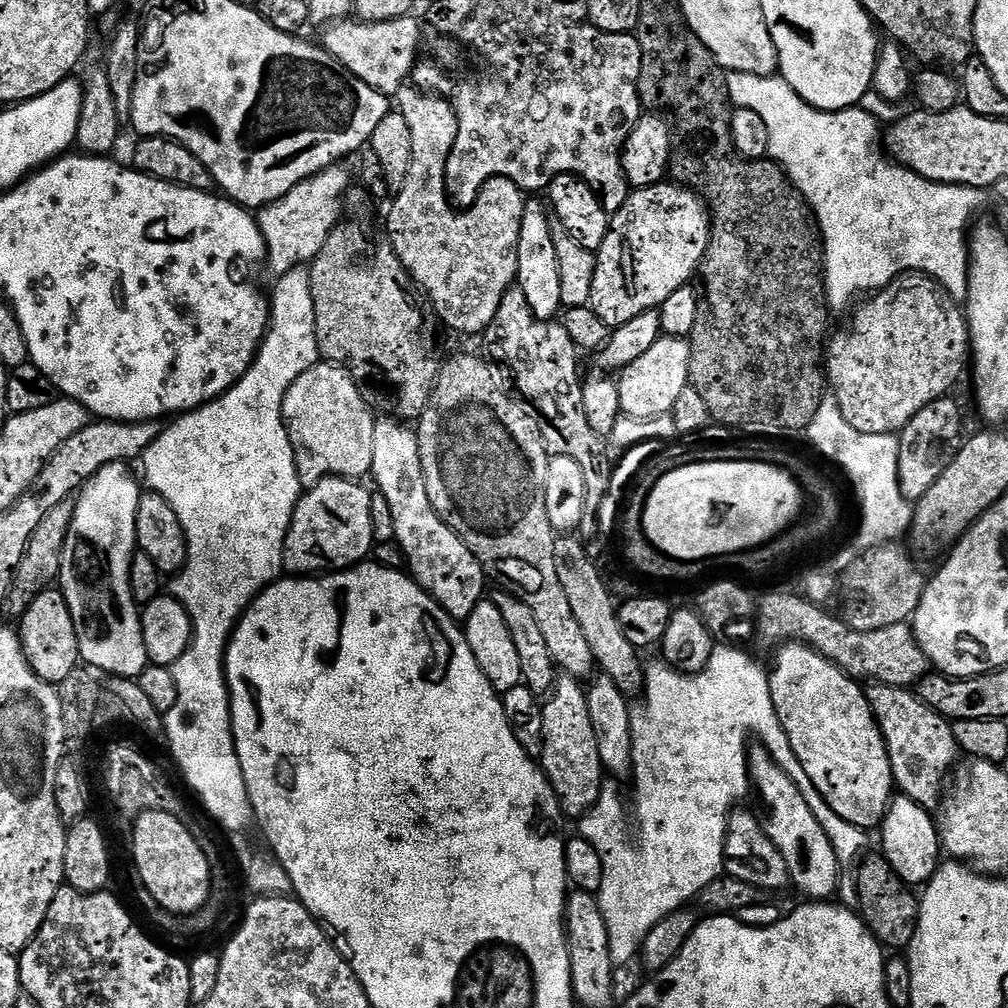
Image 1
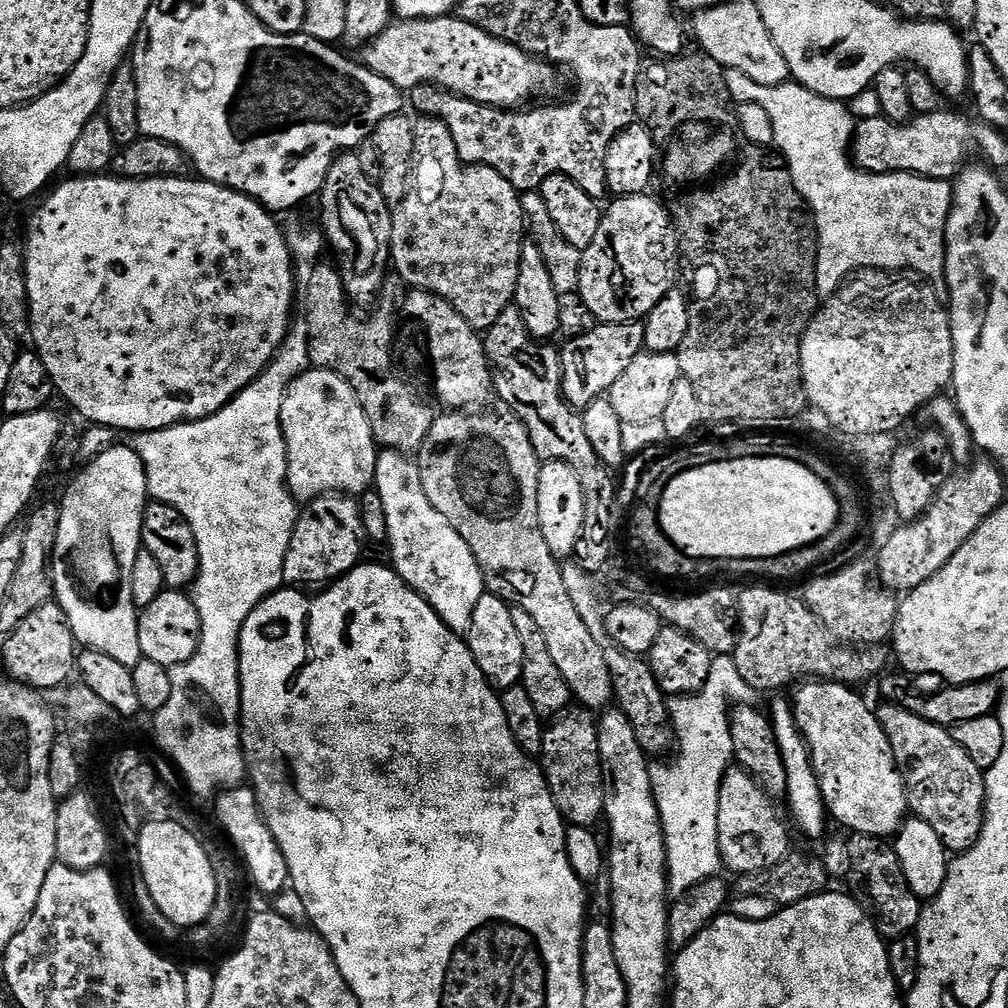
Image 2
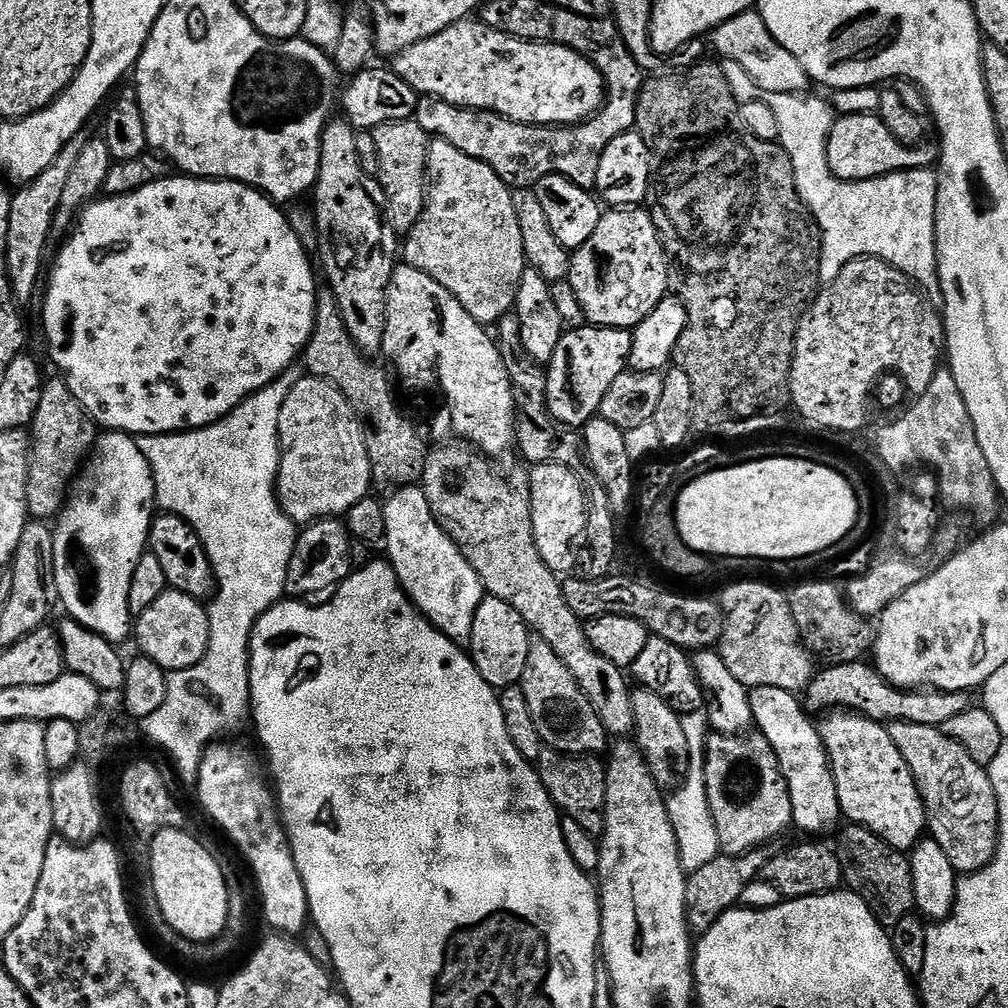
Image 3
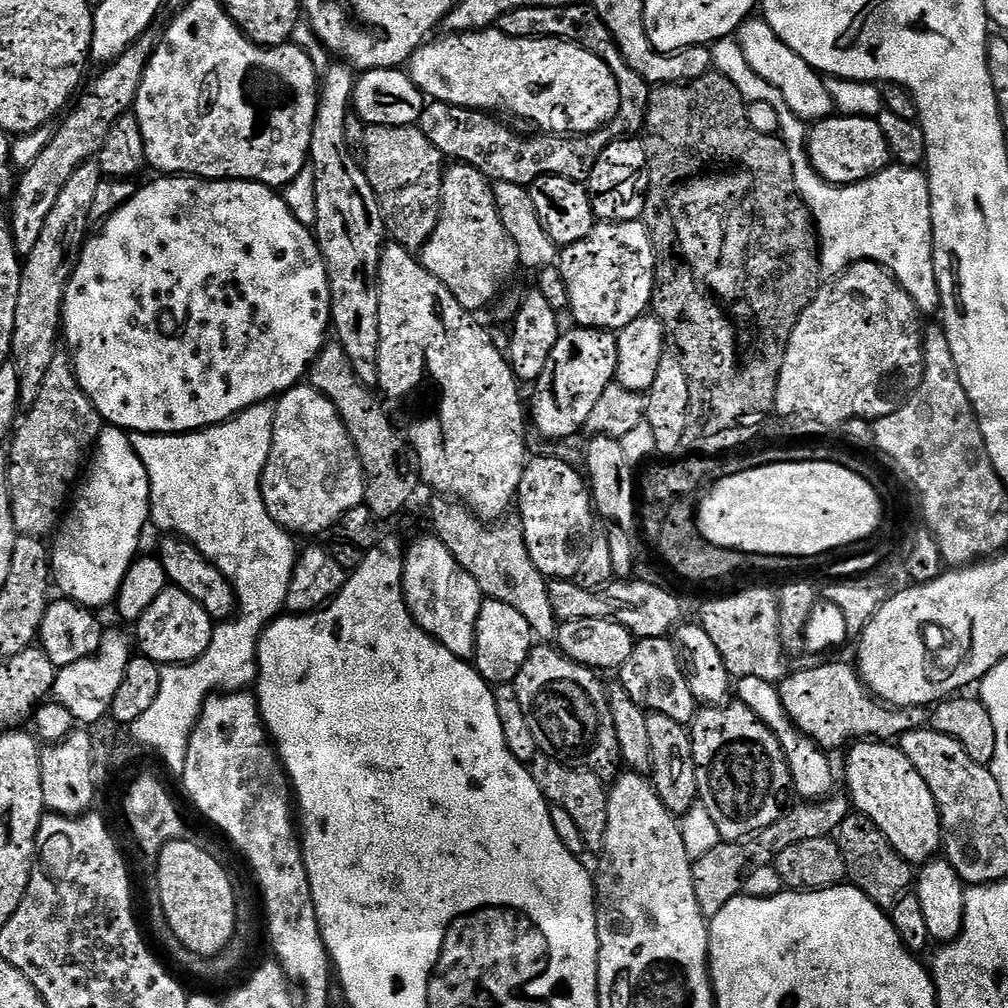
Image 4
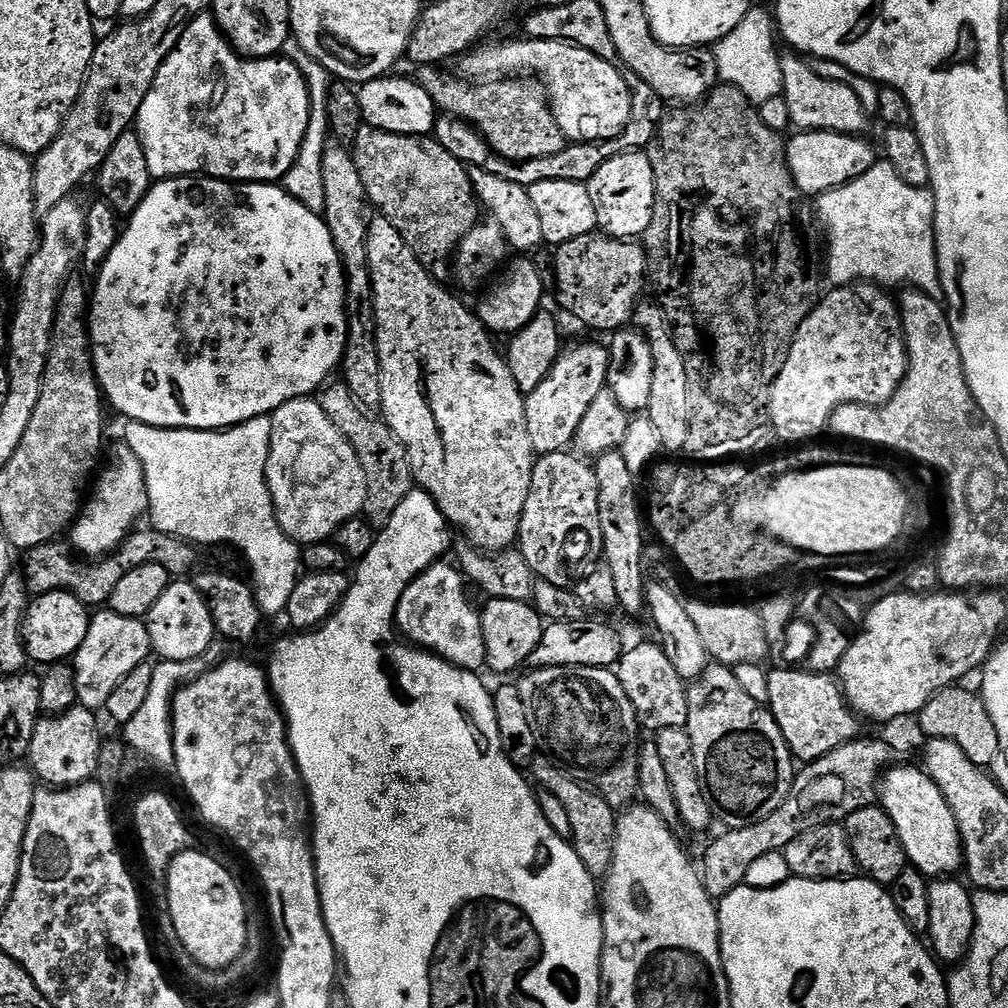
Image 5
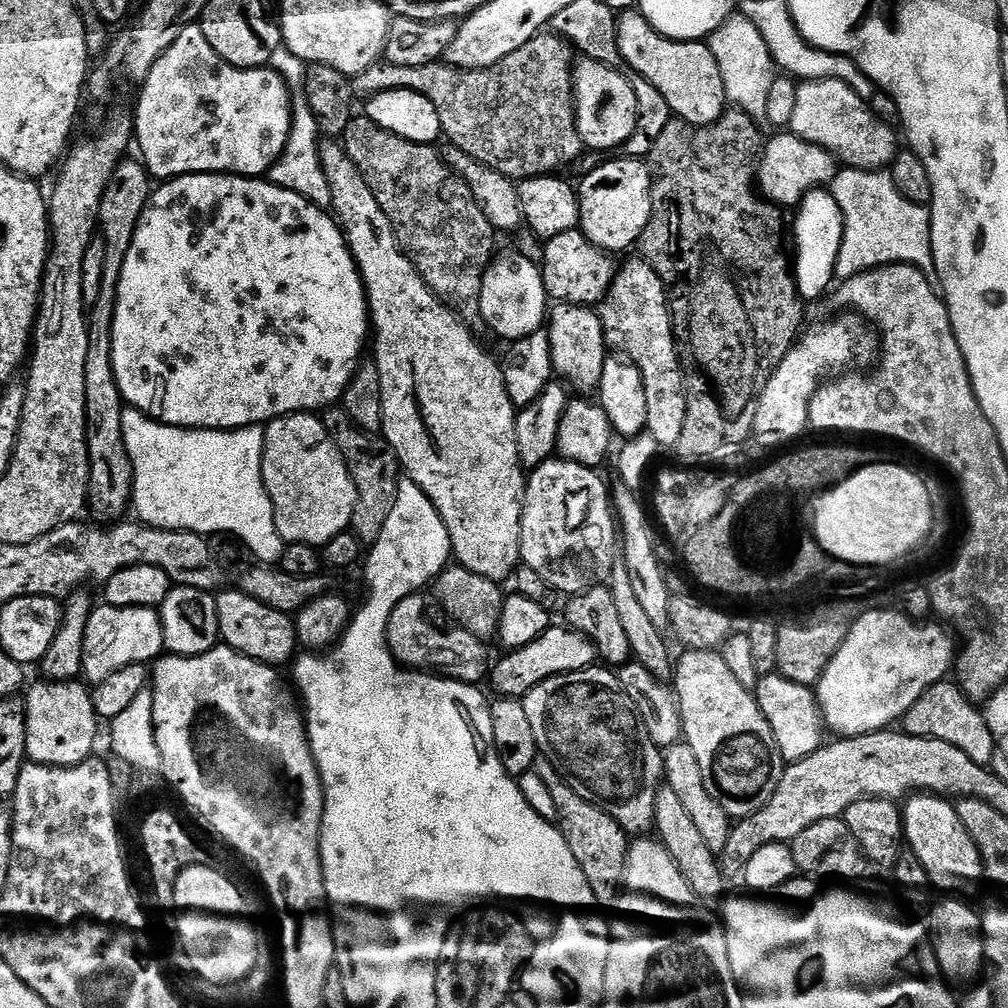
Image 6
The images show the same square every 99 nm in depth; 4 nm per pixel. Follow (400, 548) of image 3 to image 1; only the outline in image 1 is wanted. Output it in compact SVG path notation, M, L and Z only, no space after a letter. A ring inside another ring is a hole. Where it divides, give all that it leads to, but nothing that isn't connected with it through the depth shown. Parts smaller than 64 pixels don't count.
M380 418L377 419L374 426L374 458L372 459L371 479L376 479L375 487L386 498L386 502L390 502L390 511L394 514L394 530L396 531L395 543L399 544L404 552L404 563L407 571L413 580L428 593L429 596L440 603L440 608L446 610L448 615L457 622L463 622L470 618L470 614L474 610L474 606L478 606L478 602L485 599L484 584L486 585L486 577L484 575L484 567L478 562L478 558L474 558L474 554L462 542L462 538L454 530L450 530L450 526L446 526L442 522L442 518L438 518L438 514L434 510L434 506L430 506L430 494L426 494L426 478L422 474L422 458L418 454L418 442L416 441L415 431L407 423L401 422L396 418Z

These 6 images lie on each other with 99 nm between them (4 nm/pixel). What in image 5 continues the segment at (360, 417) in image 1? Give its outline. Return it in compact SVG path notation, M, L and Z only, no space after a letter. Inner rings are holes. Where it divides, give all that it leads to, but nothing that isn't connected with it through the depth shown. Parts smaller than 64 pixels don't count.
M319 399L291 400L272 413L271 417L272 433L264 481L268 483L268 493L272 496L278 526L301 546L331 541L346 521L364 511L368 487L362 462L342 430L338 430L338 426L326 418L326 410L322 410Z

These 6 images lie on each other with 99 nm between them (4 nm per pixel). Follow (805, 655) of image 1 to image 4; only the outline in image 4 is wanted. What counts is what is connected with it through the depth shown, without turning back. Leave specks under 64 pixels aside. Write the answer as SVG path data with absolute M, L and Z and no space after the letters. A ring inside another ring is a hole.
M856 742L847 749L848 755L848 789L850 804L857 813L868 816L886 834L886 838L913 866L923 866L933 859L942 848L942 829L940 811L934 802L934 794L922 782L920 775L914 770L910 758L892 742Z

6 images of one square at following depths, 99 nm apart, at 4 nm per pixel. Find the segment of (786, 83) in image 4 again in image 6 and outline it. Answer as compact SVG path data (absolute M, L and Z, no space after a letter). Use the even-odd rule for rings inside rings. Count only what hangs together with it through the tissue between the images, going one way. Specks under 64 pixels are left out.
M841 80L803 81L798 87L790 131L808 144L822 146L841 165L867 172L887 169L896 159L898 151L897 129L879 120L872 112L869 101L854 94L854 90Z

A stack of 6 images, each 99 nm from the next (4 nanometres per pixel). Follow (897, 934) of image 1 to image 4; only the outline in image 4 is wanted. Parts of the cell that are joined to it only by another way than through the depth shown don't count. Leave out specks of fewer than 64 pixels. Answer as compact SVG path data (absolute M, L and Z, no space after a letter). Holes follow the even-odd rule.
M849 814L840 824L834 839L842 850L842 858L846 862L848 880L853 888L862 890L866 898L874 901L879 908L890 910L898 902L898 898L909 895L914 884L914 868L898 850L878 830L878 826L870 817L863 814Z

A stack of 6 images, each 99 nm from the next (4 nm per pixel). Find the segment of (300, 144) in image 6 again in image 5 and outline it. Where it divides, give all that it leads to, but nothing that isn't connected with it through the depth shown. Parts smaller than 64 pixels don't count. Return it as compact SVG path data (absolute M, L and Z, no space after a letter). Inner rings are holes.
M288 36L286 42L283 43L283 57L288 59L303 74L303 78L307 83L308 96L311 98L310 122L307 124L306 136L303 138L303 144L299 150L299 156L295 160L294 166L287 171L283 179L280 181L281 187L291 194L296 200L302 202L310 210L315 213L322 214L325 208L325 186L322 179L322 158L328 147L330 138L328 125L328 100L330 89L330 77L326 69L314 58L310 58L306 51L303 50L301 43L298 42L296 36Z

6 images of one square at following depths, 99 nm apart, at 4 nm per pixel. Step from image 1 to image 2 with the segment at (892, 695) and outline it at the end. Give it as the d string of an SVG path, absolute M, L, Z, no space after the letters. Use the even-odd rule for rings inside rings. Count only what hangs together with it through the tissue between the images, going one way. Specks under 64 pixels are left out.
M884 702L881 705L875 709L875 714L890 742L890 750L894 750L896 765L904 775L911 815L917 820L930 822L949 853L968 852L984 829L984 772L970 762L970 754L954 742L945 725L926 722L900 704Z

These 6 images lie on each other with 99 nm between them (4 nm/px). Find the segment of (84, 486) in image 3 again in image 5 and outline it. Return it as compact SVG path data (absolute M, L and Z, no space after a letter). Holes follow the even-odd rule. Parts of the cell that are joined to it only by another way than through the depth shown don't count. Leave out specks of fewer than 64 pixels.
M117 444L112 452L112 465L104 473L99 473L100 481L98 476L80 515L70 529L71 547L84 558L104 558L115 553L129 532L137 527L136 519L148 511L148 491L140 459L128 449L127 444Z

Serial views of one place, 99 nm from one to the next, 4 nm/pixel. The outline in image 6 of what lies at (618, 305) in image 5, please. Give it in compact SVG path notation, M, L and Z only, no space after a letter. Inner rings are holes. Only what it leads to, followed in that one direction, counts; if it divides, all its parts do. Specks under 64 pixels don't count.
M573 230L558 234L547 240L544 246L544 285L548 291L549 301L556 304L599 305L610 290L618 271L618 264L609 253L594 246L583 232Z

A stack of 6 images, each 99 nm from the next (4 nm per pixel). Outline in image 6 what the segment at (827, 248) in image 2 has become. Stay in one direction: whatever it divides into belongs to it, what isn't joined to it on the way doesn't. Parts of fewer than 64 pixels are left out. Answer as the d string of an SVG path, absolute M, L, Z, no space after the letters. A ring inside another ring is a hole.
M733 14L726 18L726 22L722 22L722 26L718 26L718 30L712 32L706 43L714 54L714 62L718 62L718 70L722 70L727 103L732 106L763 106L770 95L770 86L774 86L778 69L758 26L754 26L754 22L750 22L750 18L743 14ZM841 167L838 178L830 185L830 191L844 215L844 237L836 263L836 275L841 281L887 264L912 264L918 270L922 270L922 274L926 274L933 286L939 285L940 279L936 273L932 253L932 213L925 205L910 202L910 198L902 195L887 171L867 172L861 168Z

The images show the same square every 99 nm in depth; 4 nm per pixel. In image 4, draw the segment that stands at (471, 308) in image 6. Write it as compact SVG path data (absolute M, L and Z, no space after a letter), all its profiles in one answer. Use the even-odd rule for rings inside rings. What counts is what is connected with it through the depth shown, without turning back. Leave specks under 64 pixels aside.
M381 124L367 125L366 138L362 151L362 167L370 186L374 190L380 209L384 211L385 221L391 225L390 232L394 235L395 243L401 244L406 249L412 250L423 246L431 240L436 225L440 222L440 214L444 203L444 181L446 179L446 158L422 134L418 126L382 126Z

